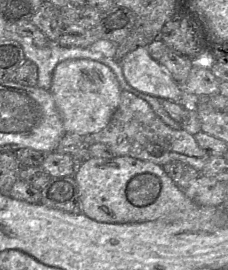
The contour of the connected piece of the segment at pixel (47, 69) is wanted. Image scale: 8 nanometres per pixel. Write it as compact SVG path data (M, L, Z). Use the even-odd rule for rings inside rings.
M16 37L23 48L25 59L36 64L38 69L37 86L49 90L52 84L53 71L57 64L69 59L92 59L108 66L116 75L122 90L133 92L127 83L120 61L107 58L103 54L83 47L63 47L56 42L49 42L44 47L36 46L29 37Z

